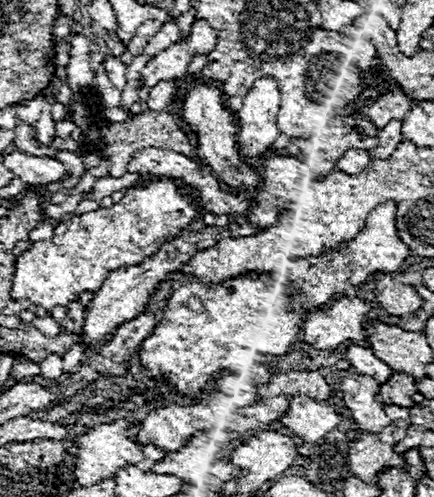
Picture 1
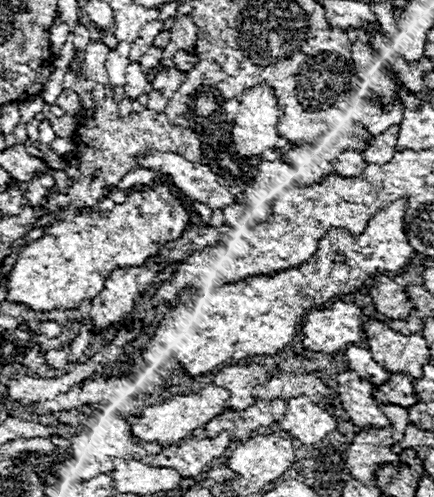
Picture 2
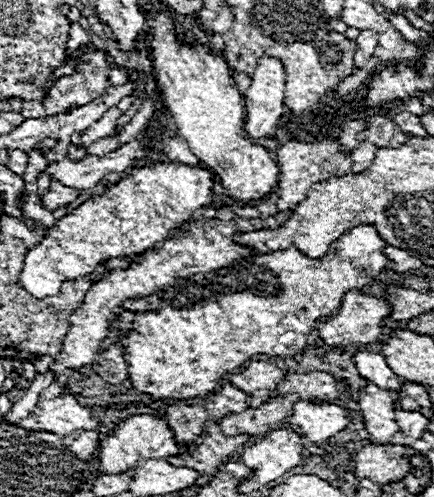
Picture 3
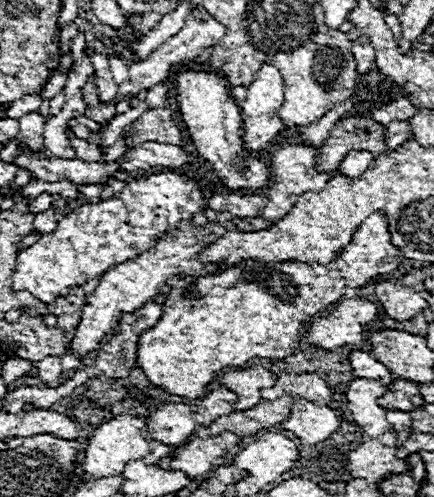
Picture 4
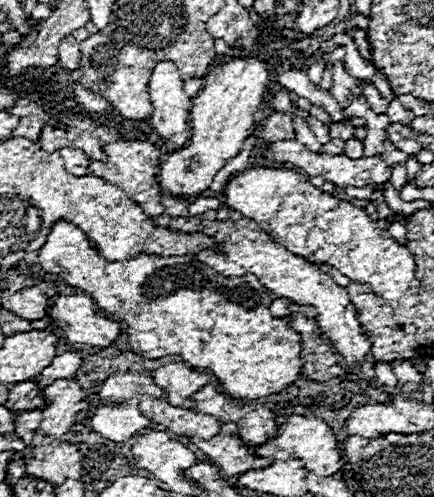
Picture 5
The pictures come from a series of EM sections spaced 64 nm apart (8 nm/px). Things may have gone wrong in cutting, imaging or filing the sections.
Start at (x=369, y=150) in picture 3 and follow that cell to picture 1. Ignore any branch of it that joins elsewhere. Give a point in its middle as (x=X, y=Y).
(x=355, y=160)

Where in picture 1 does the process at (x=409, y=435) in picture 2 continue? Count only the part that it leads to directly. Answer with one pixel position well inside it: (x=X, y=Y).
(x=414, y=439)

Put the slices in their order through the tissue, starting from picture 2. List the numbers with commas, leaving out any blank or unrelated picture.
2, 1, 4, 5, 3

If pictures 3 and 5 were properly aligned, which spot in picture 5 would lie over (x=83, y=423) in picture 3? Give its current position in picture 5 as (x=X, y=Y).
(x=350, y=423)

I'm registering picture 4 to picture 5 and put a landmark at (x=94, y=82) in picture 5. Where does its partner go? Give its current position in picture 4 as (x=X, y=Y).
(x=339, y=82)

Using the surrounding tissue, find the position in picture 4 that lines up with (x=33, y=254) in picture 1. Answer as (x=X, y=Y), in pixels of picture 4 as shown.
(x=35, y=250)

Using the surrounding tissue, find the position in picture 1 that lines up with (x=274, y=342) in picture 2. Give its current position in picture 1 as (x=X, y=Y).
(x=273, y=341)

